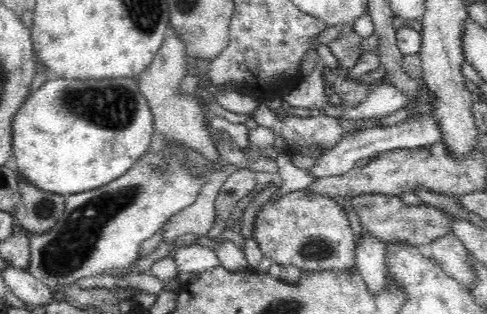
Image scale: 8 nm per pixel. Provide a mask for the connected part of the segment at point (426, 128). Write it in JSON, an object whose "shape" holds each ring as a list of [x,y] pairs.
{"shape":[[[425,114],[421,115],[418,120],[406,119],[394,126],[366,127],[353,133],[350,132],[342,137],[335,147],[317,158],[316,164],[309,169],[309,172],[318,179],[328,176],[342,176],[346,172],[350,172],[352,168],[358,167],[358,160],[376,158],[378,154],[384,154],[388,150],[424,147],[437,143],[441,139],[440,127],[441,124],[437,124],[437,120],[431,114]]]}

